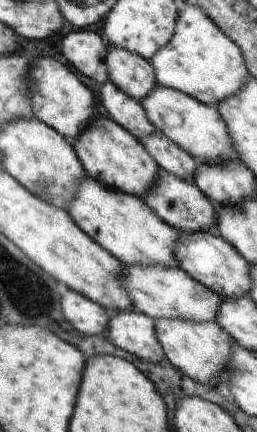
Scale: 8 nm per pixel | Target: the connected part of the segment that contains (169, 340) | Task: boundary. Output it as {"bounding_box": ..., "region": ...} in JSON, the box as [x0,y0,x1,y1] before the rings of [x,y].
{"bounding_box":[155,318,232,388],"region":[[[156,318],[155,332],[166,354],[166,362],[195,382],[217,388],[222,371],[232,362],[232,336],[217,321],[195,322]]]}

